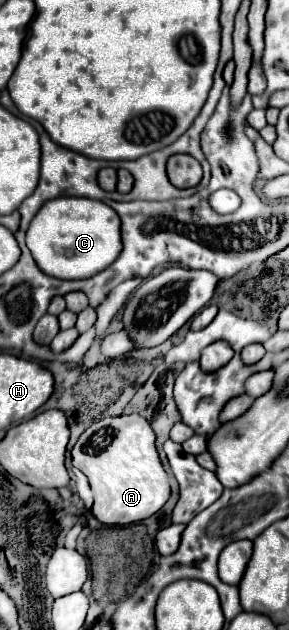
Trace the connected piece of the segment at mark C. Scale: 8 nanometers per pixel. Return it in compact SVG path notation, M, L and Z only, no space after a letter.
M55 198L51 202L45 202L35 218L31 220L27 234L25 234L25 244L31 250L31 256L35 258L35 264L39 270L43 270L47 276L55 276L61 280L83 280L99 274L105 270L121 252L121 220L113 208L99 200L91 198Z

